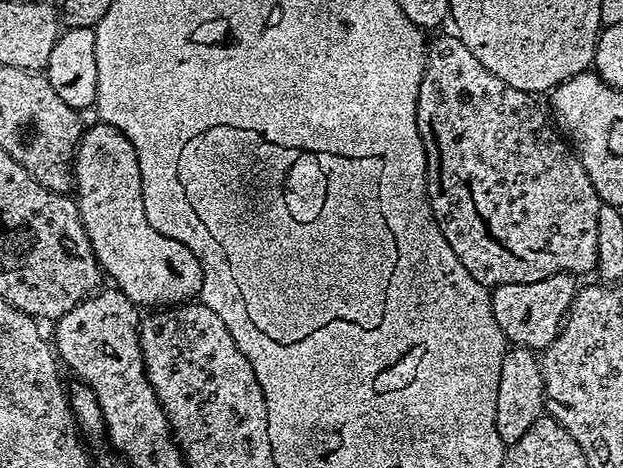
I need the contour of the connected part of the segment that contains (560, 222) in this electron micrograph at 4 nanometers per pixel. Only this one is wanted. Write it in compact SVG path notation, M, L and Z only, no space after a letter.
M455 33L439 34L435 35L436 39L428 42L424 75L422 84L418 88L416 123L424 141L424 150L428 154L428 203L442 236L446 236L446 244L454 248L454 256L462 260L462 268L466 268L466 272L470 272L474 280L489 288L502 284L530 284L534 280L546 280L555 274L581 276L580 274L589 273L591 275L598 260L598 208L602 201L597 196L586 169L577 158L576 151L550 121L546 110L544 115L543 108L536 103L539 101L533 95L518 88L510 88L506 80L498 80L498 76L494 76L494 72L483 66L478 56L474 56L474 52L470 52L470 48L466 48L466 44L462 44L462 40L457 38Z

